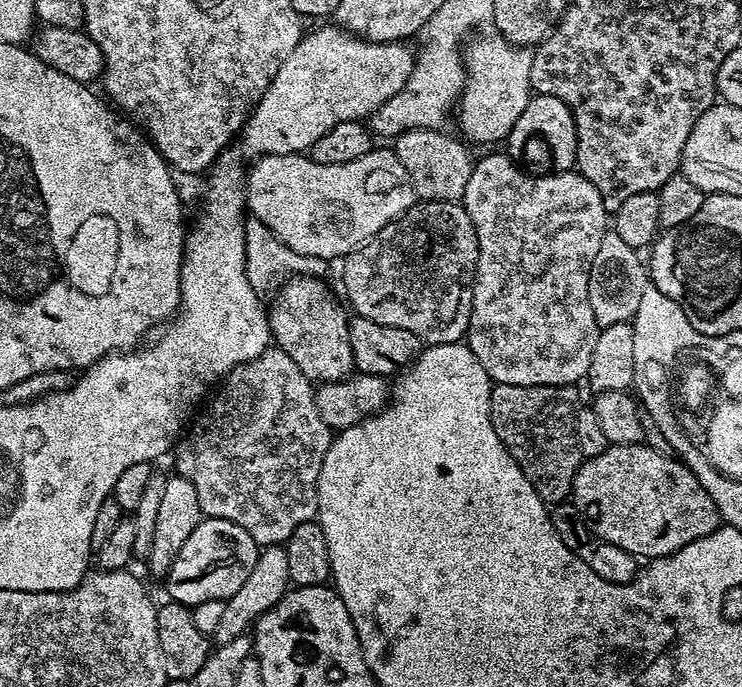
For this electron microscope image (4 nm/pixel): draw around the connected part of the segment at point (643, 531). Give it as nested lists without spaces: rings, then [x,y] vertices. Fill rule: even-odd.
[[[643,442],[609,444],[602,454],[587,457],[576,472],[570,500],[597,541],[622,546],[622,550],[637,558],[669,556],[722,524],[714,498],[706,494],[696,475],[679,459],[669,454],[658,454],[658,450],[651,449]]]

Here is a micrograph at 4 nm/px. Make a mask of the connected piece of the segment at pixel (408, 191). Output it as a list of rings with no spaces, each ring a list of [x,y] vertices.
[[[373,147],[372,151],[362,154],[362,158],[354,158],[354,162],[338,162],[337,164],[319,164],[312,160],[308,154],[293,154],[283,156],[282,154],[274,154],[273,156],[261,156],[251,161],[250,167],[246,172],[244,182],[244,199],[246,201],[247,211],[250,213],[251,219],[262,222],[262,226],[266,226],[274,233],[275,236],[286,246],[290,246],[290,250],[294,250],[302,256],[313,256],[314,258],[322,258],[326,262],[332,260],[339,261],[341,258],[349,256],[356,248],[362,247],[370,238],[374,238],[378,234],[378,230],[386,227],[391,220],[396,220],[399,216],[413,204],[417,203],[418,197],[412,183],[410,182],[410,174],[406,174],[402,162],[398,162],[395,151],[391,147],[380,148]]]

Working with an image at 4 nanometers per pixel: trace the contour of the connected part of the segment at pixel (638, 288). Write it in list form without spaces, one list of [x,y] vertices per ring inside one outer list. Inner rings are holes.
[[[609,230],[602,238],[602,245],[595,254],[590,270],[590,306],[596,324],[600,327],[629,323],[636,315],[642,295],[650,286],[647,265],[642,264],[639,251],[626,245],[614,230]]]

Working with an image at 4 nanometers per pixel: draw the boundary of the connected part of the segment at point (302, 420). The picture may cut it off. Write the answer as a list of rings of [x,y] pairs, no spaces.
[[[270,346],[265,352],[258,354],[258,358],[247,360],[245,364],[240,364],[230,375],[224,377],[218,391],[220,393],[216,397],[214,397],[215,395],[211,397],[211,400],[213,399],[212,405],[200,417],[197,415],[191,421],[187,431],[179,437],[174,448],[174,457],[176,456],[175,475],[186,478],[186,482],[194,485],[194,490],[198,493],[198,506],[205,517],[234,522],[238,526],[242,526],[242,530],[246,530],[246,534],[250,534],[250,538],[254,538],[254,542],[258,546],[283,545],[284,541],[290,538],[290,534],[294,534],[294,530],[298,526],[302,526],[307,520],[316,516],[318,474],[322,470],[322,458],[326,458],[326,450],[332,444],[334,435],[333,429],[328,428],[326,422],[318,414],[313,381],[308,380],[306,374],[302,374],[302,370],[298,370],[298,366],[294,366],[290,354],[286,354],[281,348]]]

